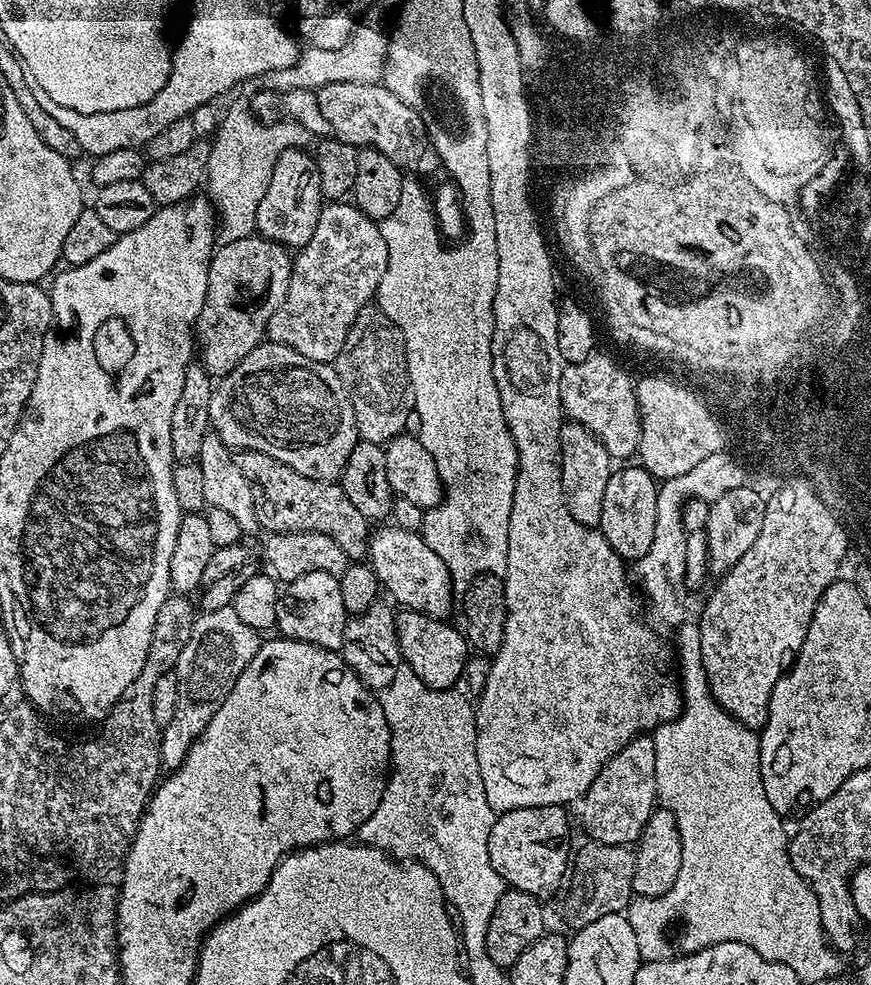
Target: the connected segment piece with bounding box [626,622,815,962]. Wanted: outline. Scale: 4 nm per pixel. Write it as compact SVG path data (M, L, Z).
M685 622L681 624L679 628L675 629L674 636L676 636L674 648L678 653L678 680L680 694L684 698L684 706L679 716L675 716L670 722L661 724L651 733L651 738L656 751L654 758L656 794L662 801L663 807L667 808L678 822L678 834L682 838L682 870L678 870L678 879L675 880L674 886L670 886L670 890L666 890L666 894L653 900L633 899L626 909L627 918L640 942L640 959L644 962L661 959L663 952L660 951L664 948L664 935L667 934L668 927L678 923L679 920L681 926L684 927L684 933L680 936L680 944L684 948L681 949L685 953L696 952L698 950L696 944L700 944L700 916L724 916L724 920L728 920L728 924L744 924L744 916L748 916L748 912L756 912L756 908L760 908L760 904L756 904L756 900L812 900L815 895L812 893L810 885L798 874L798 870L794 870L788 857L789 833L787 831L784 833L784 824L780 821L783 820L781 813L776 812L774 806L770 806L770 798L766 798L766 790L762 786L762 774L760 773L759 735L742 722L735 720L726 710L722 710L720 703L712 696L712 691L708 685L708 675L702 666L702 634L699 623Z

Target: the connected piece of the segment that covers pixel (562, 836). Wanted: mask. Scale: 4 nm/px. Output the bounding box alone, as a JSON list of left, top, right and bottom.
[488,804,574,898]

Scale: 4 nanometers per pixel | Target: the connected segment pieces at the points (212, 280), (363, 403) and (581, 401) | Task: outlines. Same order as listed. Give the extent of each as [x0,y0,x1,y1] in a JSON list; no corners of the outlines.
[[194,234,293,378],[334,306,414,446],[560,354,640,462]]

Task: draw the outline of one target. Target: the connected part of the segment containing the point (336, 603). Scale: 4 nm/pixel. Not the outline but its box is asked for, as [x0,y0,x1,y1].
[275,572,349,652]

